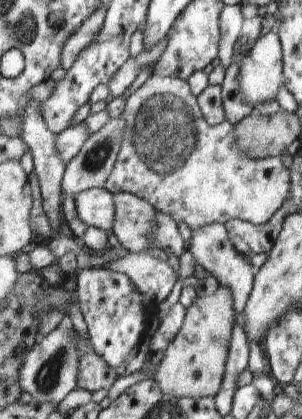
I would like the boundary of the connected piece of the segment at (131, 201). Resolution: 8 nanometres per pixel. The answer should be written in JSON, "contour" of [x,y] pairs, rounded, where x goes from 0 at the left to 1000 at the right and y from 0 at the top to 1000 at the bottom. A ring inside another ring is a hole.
{"contour":[[[424,458],[374,465],[381,516],[371,556],[394,585],[457,606],[513,589],[507,580],[507,527],[520,501],[490,480]]]}

